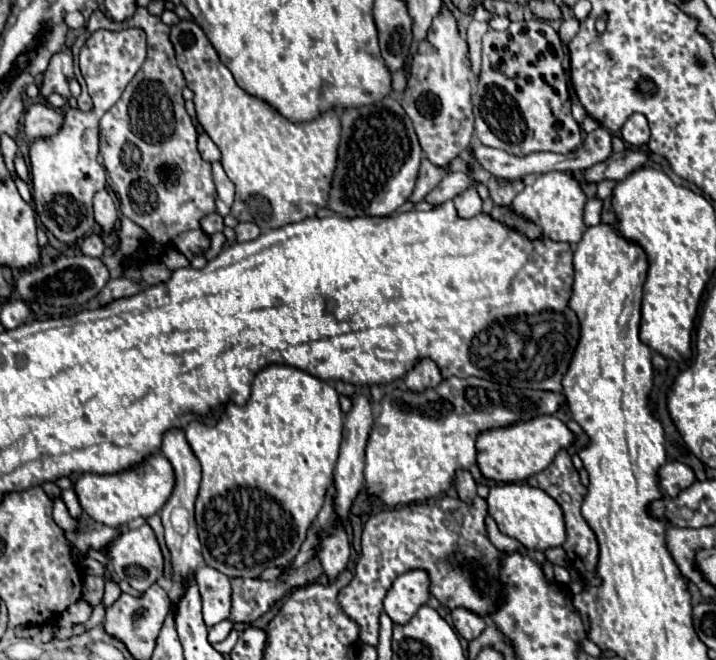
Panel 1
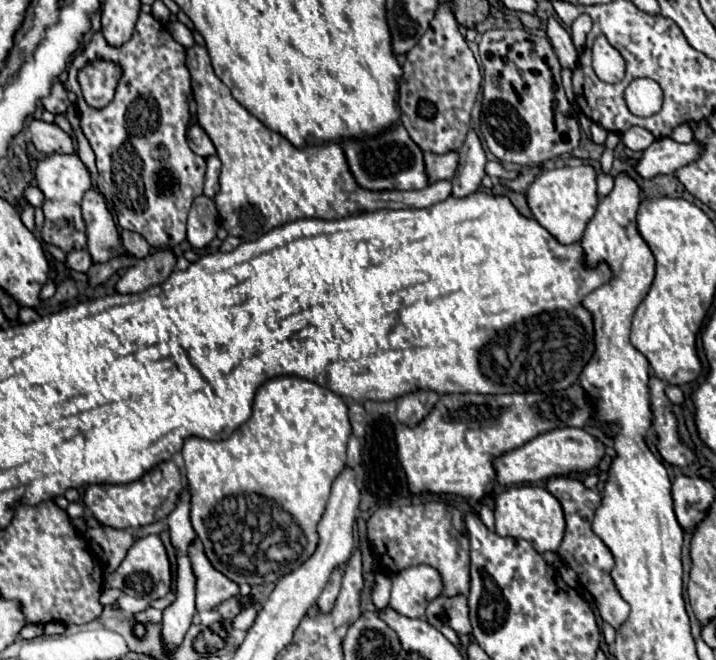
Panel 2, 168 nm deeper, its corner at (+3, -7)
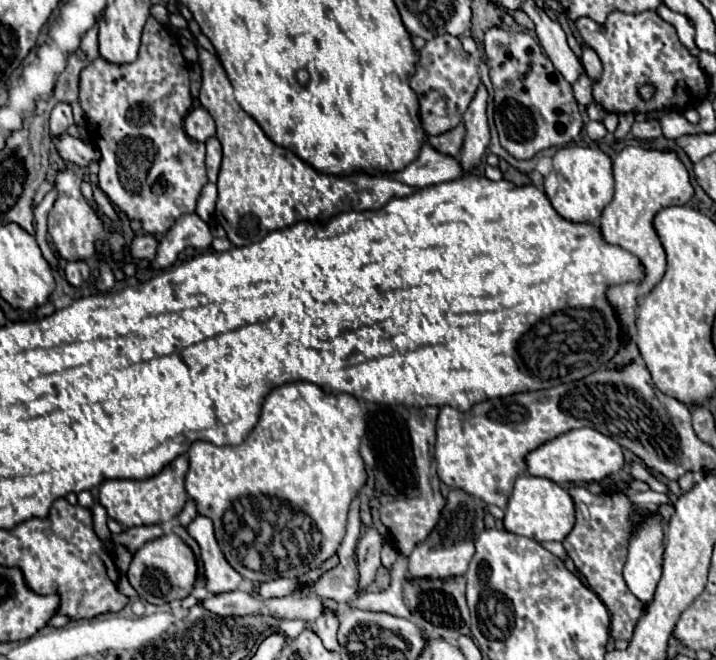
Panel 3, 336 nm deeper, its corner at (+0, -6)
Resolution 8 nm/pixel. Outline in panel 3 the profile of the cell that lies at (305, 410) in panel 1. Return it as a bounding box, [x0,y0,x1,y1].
[186,381,366,583]

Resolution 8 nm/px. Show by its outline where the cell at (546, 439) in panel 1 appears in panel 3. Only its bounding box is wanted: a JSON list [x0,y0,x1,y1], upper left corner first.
[526,429,624,485]

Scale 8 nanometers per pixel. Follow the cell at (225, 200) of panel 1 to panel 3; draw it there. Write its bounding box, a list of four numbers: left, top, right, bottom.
[206,137,222,183]

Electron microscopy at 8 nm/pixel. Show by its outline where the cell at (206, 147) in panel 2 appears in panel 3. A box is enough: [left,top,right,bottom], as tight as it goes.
[184,105,216,141]

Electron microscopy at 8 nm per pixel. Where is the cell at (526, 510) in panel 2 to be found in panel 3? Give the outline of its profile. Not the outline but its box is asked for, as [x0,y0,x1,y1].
[504,475,574,543]

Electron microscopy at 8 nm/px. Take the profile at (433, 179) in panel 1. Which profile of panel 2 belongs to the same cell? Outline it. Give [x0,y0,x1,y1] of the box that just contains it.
[425,152,459,184]

